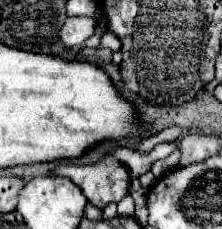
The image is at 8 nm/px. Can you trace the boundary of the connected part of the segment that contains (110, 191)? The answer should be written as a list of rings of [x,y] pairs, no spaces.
[[[107,156],[91,166],[59,164],[53,174],[71,178],[71,182],[75,182],[87,200],[97,208],[105,208],[111,202],[117,204],[129,194],[131,176],[127,168],[113,156]]]

